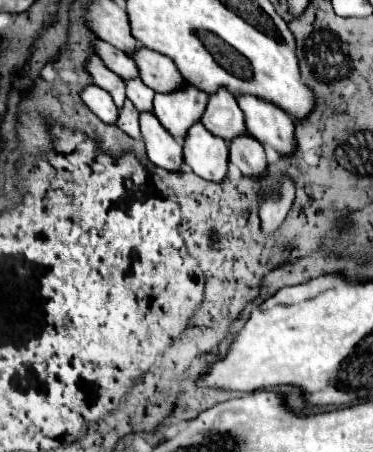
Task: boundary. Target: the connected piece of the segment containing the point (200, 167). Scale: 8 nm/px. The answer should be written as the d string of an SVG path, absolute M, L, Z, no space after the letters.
M196 122L184 136L184 164L204 180L222 182L228 168L228 144L210 136L204 124Z

